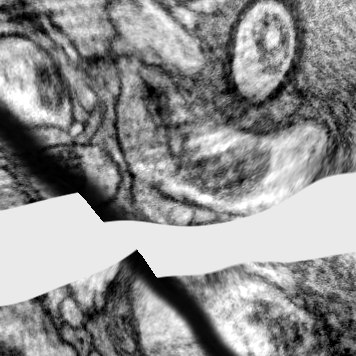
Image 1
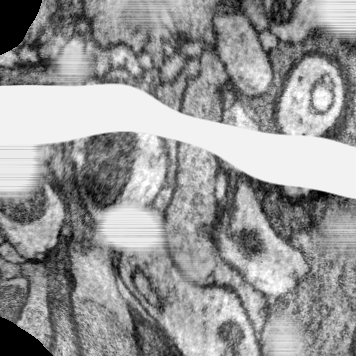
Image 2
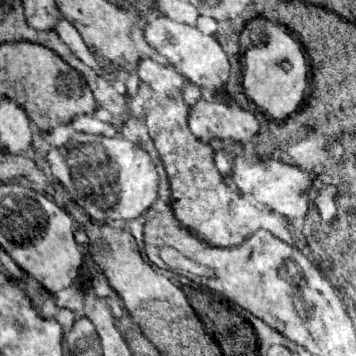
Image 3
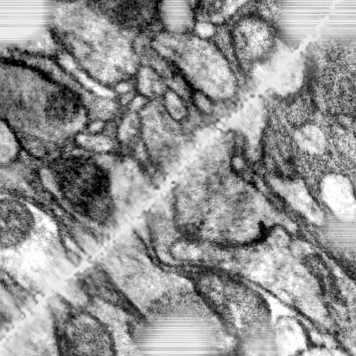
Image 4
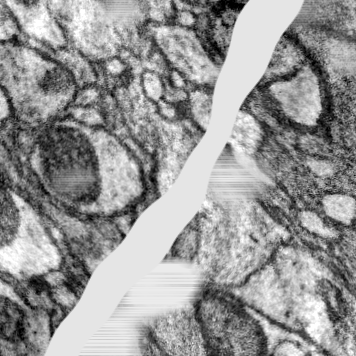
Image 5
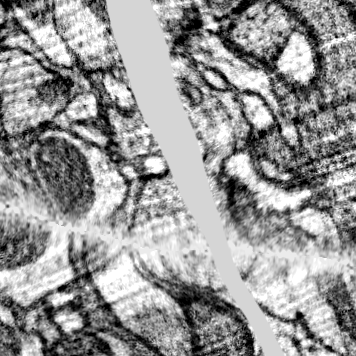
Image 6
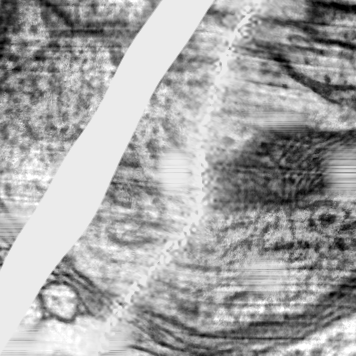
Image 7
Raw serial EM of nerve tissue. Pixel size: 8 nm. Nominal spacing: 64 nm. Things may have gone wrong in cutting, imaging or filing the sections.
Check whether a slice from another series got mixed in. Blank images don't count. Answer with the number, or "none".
7

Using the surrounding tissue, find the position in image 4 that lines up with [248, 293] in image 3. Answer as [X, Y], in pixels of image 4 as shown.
[262, 269]

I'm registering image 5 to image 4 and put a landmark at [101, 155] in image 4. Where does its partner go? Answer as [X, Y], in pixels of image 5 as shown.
[88, 127]

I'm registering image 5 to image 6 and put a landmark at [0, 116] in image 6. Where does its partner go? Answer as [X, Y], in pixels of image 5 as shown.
[8, 110]

